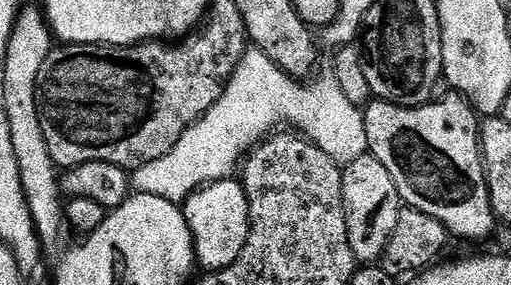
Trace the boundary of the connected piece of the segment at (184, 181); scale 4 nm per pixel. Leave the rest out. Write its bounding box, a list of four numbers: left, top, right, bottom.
[133,48,368,203]

